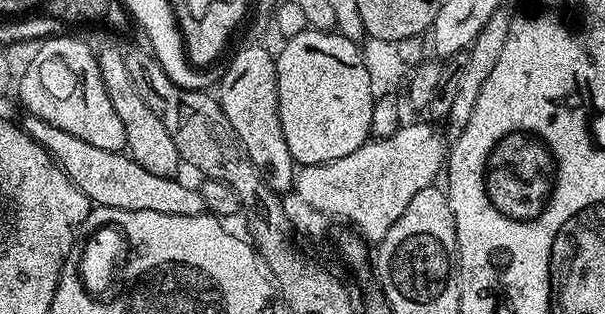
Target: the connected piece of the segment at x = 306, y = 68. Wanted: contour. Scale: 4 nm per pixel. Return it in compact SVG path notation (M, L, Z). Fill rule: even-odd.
M306 28L281 46L275 58L279 120L298 167L351 156L355 148L370 141L375 97L365 59L358 43L332 30Z

